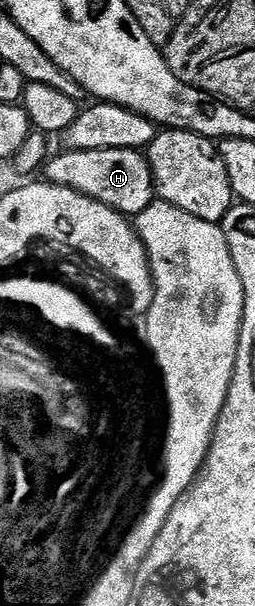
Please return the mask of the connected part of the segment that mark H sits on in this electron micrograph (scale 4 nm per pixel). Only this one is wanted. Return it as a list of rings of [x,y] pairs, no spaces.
[[[106,149],[105,151],[59,151],[46,162],[46,180],[52,185],[68,185],[73,191],[85,195],[94,201],[105,203],[109,208],[116,209],[118,213],[134,219],[145,207],[156,200],[155,180],[151,177],[151,164],[146,156],[137,149]]]

